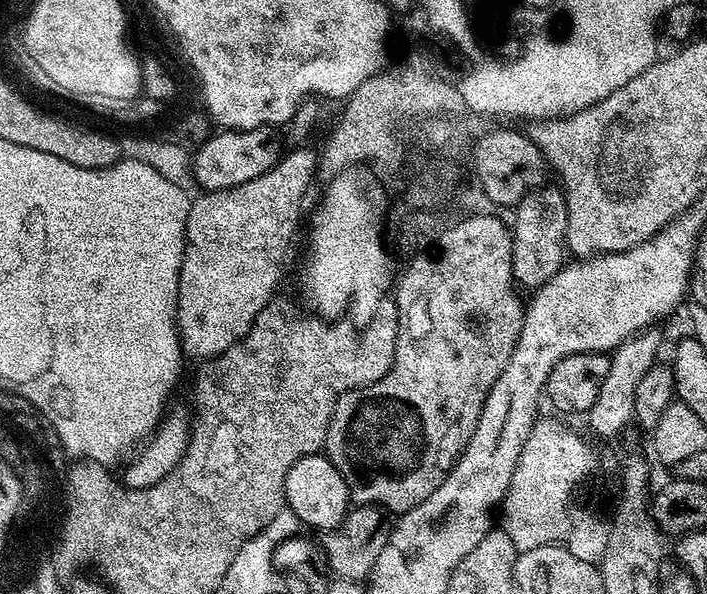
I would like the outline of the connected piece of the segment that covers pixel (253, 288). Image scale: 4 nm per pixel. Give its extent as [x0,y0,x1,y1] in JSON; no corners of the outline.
[176,146,318,362]

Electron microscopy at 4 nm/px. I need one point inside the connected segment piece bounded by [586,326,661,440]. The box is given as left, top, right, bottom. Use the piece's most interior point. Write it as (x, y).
(613, 409)

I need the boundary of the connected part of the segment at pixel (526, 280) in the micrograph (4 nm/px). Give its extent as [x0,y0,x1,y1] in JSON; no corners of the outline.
[510,186,568,290]

